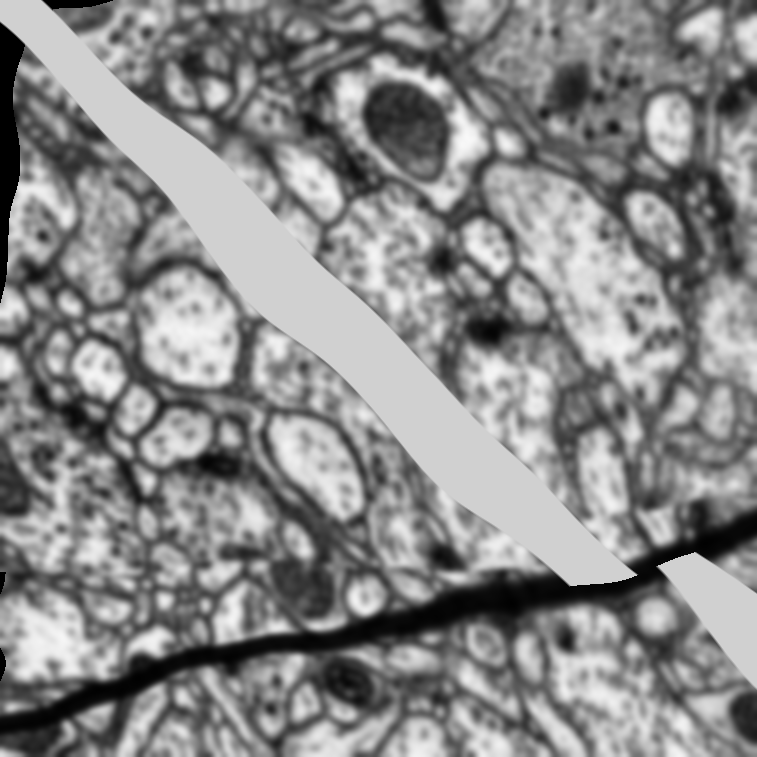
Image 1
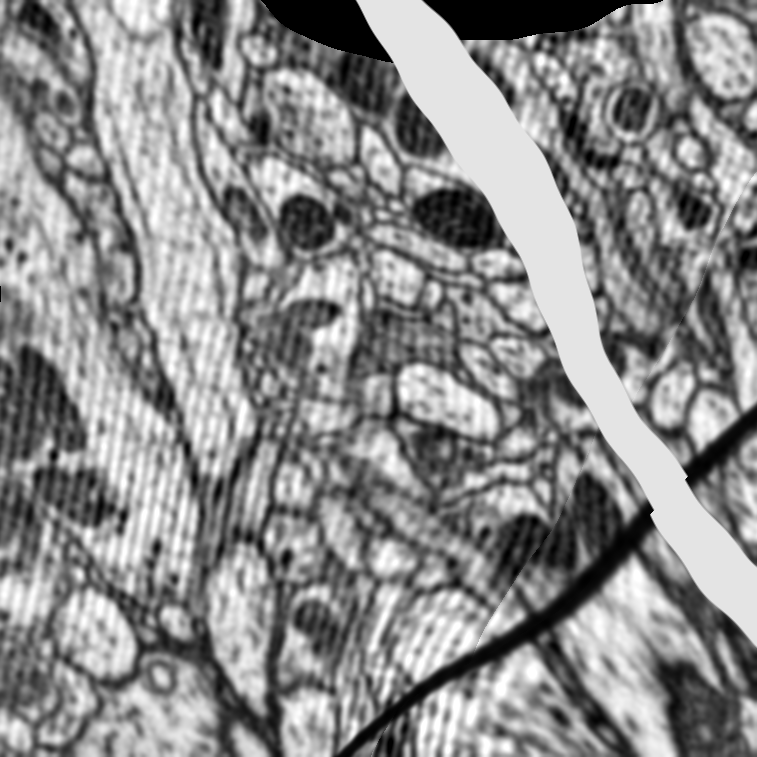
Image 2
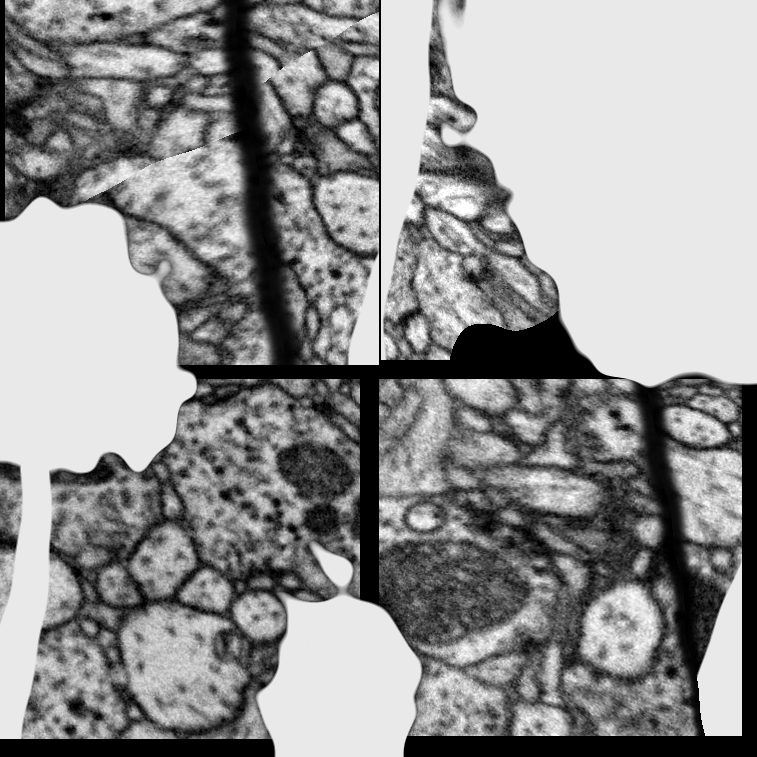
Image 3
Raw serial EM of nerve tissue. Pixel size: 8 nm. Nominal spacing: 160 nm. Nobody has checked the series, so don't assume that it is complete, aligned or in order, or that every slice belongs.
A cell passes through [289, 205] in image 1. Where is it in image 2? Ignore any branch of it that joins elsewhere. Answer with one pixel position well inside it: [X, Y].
[516, 525]

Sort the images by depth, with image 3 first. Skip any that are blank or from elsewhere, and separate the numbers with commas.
3, 1, 2

